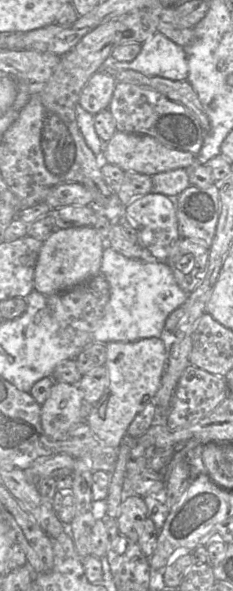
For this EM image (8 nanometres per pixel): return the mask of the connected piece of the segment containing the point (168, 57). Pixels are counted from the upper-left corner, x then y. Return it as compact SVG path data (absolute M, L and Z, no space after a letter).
M157 32L141 44L141 51L130 62L110 60L109 70L134 70L146 76L159 76L173 81L188 79L185 49Z

